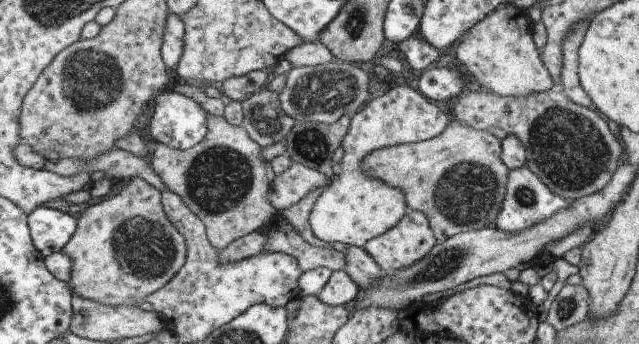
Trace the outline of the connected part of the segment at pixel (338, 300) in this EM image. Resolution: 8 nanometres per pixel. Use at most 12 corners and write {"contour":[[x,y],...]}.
{"contour":[[332,271],[315,296],[353,306],[358,288],[345,271]]}

